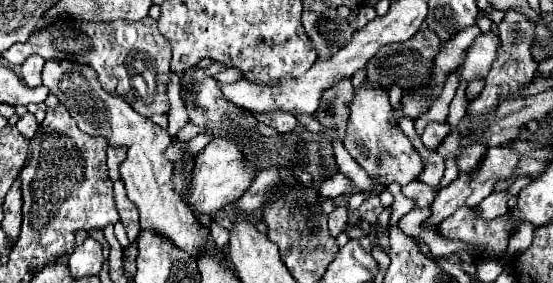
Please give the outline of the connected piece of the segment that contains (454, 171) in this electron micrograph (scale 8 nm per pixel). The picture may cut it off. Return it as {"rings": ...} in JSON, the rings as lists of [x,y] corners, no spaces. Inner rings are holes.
{"rings":[[[453,158],[444,159],[444,163],[445,163],[445,172],[441,182],[438,185],[438,190],[447,187],[450,183],[452,183],[452,181],[457,179],[459,175],[458,166],[456,165],[456,162],[454,161]]]}

